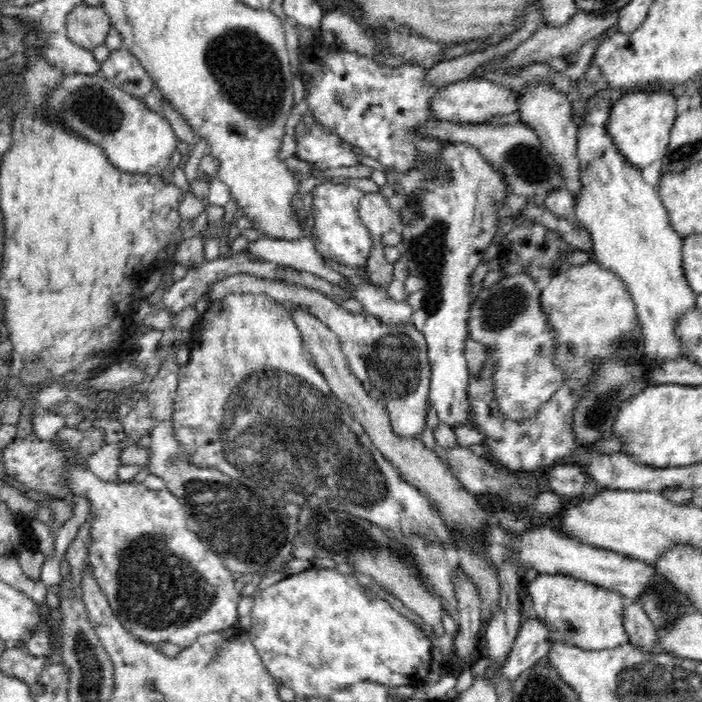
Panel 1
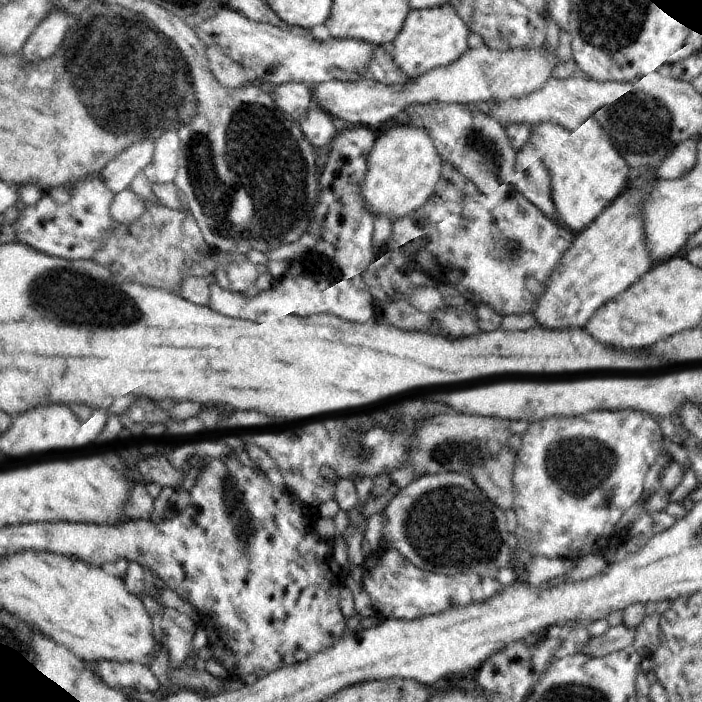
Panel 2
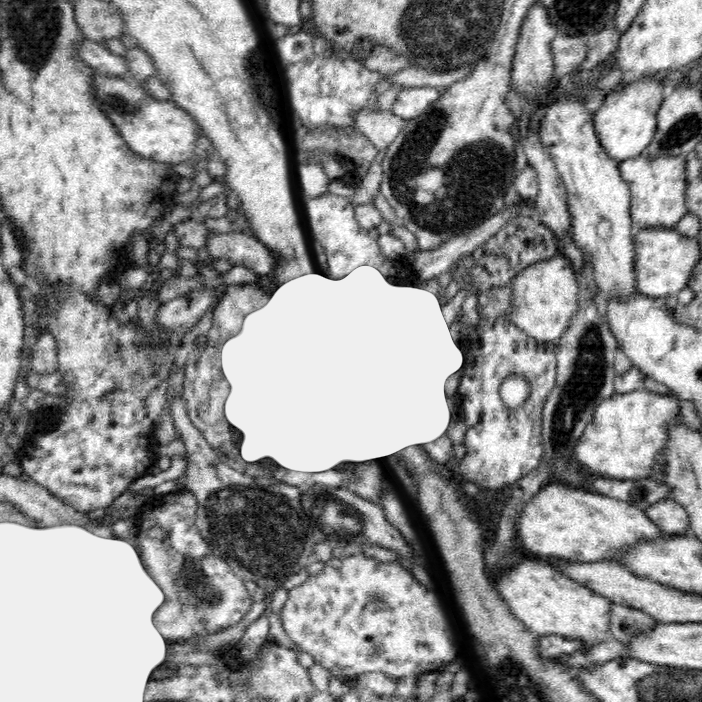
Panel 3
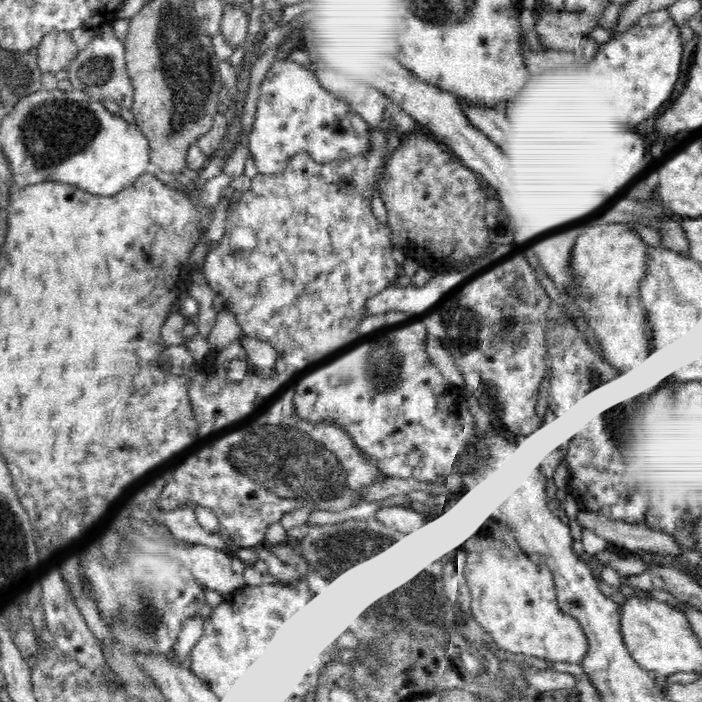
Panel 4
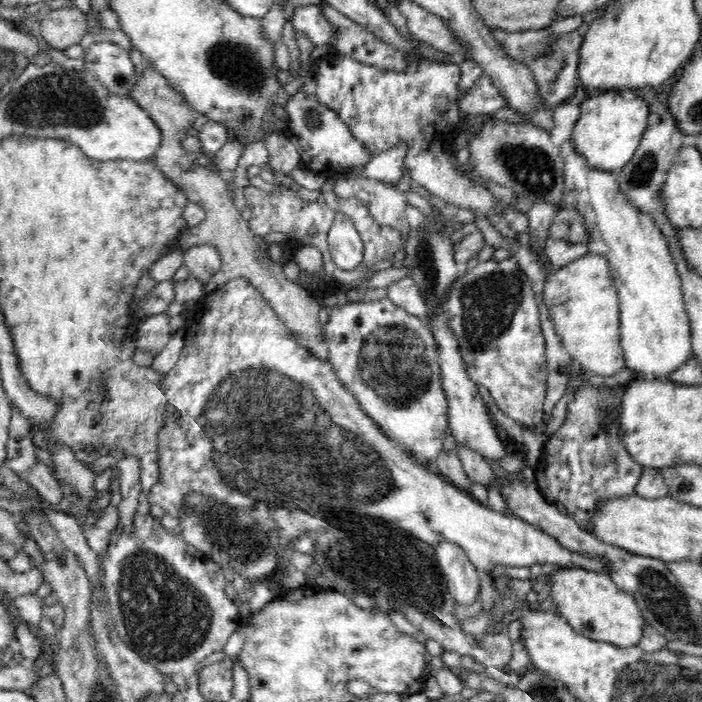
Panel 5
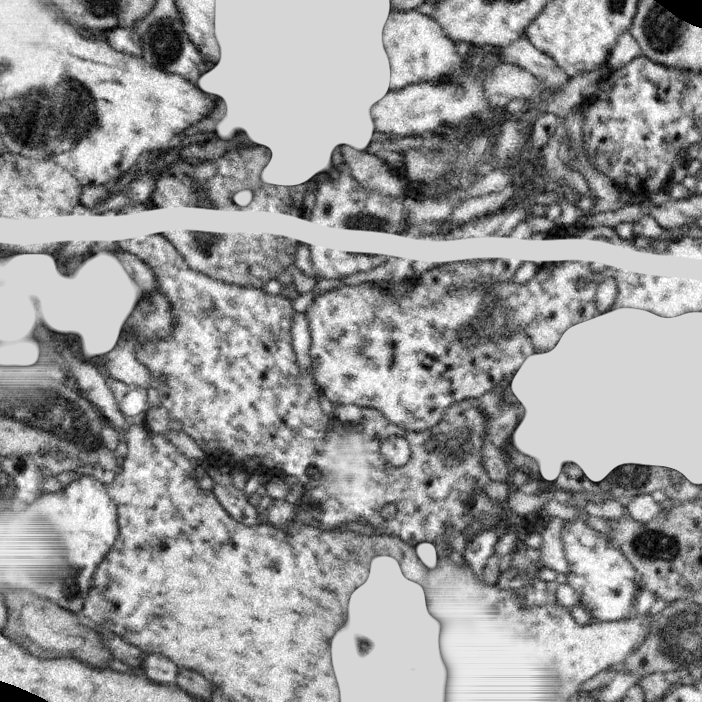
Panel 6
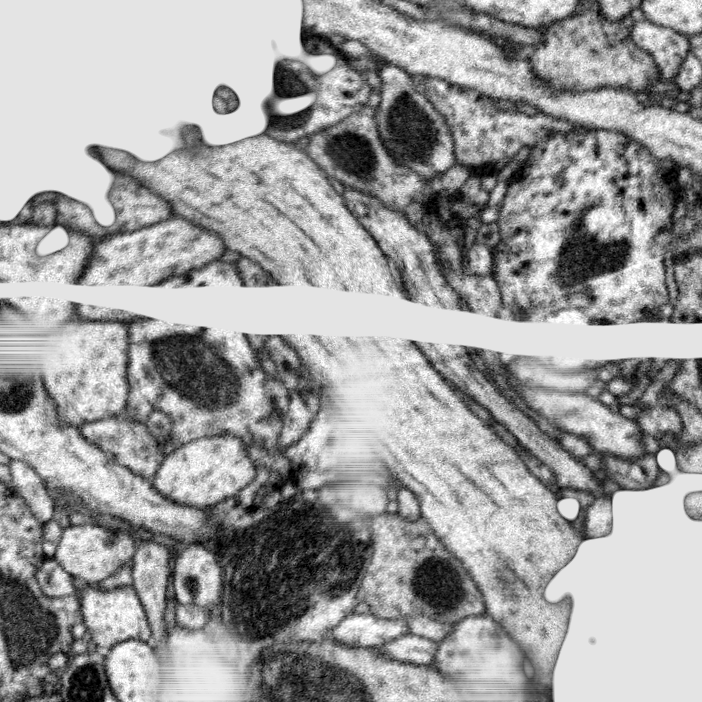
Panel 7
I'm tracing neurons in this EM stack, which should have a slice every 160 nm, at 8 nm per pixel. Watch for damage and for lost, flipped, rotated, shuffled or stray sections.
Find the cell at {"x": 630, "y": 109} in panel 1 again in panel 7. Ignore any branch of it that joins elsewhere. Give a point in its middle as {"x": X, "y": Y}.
{"x": 133, "y": 672}

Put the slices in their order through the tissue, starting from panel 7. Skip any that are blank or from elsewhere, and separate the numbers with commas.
7, 2, 3, 1, 5, 4, 6

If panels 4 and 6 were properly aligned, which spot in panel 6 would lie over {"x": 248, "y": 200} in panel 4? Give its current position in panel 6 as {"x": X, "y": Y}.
{"x": 164, "y": 398}

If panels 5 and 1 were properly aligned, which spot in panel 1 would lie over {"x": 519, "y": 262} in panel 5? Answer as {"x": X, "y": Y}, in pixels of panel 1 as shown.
{"x": 535, "y": 269}

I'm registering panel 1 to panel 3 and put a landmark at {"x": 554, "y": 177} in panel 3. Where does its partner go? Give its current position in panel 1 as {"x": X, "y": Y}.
{"x": 580, "y": 178}

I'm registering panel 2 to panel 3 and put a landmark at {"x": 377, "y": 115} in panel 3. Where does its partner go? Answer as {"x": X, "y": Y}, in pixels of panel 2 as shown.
{"x": 161, "y": 190}

